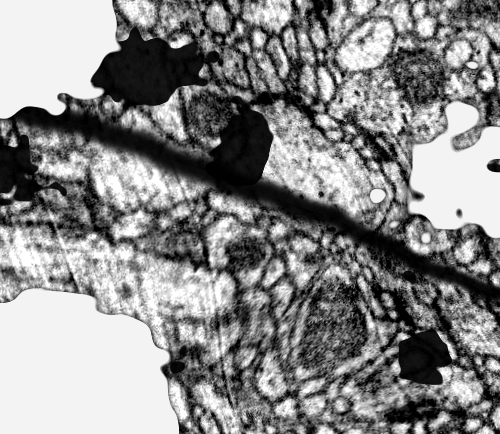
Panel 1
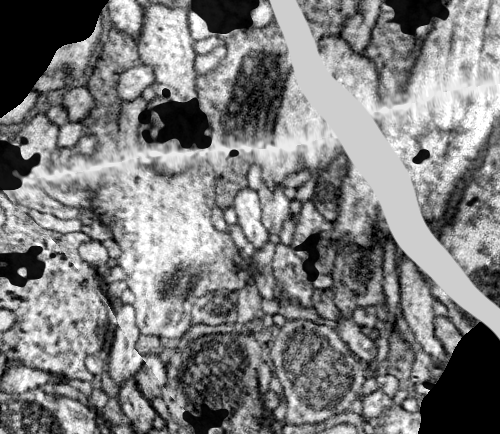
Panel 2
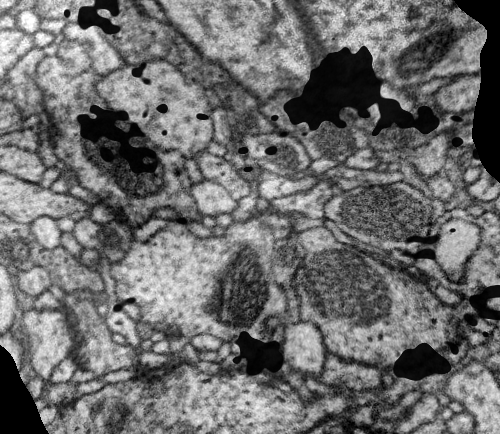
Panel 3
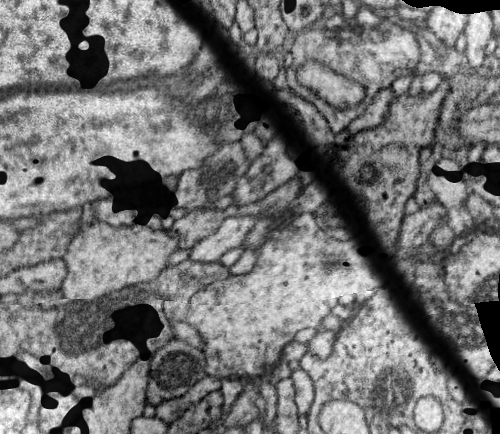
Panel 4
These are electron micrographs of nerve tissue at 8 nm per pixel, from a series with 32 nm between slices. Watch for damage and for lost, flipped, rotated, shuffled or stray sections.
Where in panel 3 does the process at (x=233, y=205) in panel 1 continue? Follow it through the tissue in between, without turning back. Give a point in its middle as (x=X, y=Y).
(x=213, y=167)

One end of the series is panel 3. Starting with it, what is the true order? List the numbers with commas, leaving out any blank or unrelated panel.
3, 2, 4, 1

